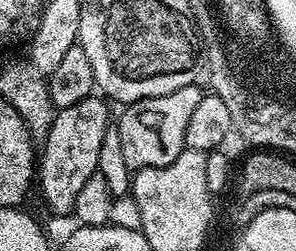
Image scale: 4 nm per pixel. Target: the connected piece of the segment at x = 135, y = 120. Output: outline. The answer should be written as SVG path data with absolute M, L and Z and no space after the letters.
M197 84L180 87L170 95L140 99L121 110L122 118L117 118L118 153L123 163L135 173L148 167L164 167L177 159L186 148L184 131L188 131L188 115L192 115L196 103L204 96Z

